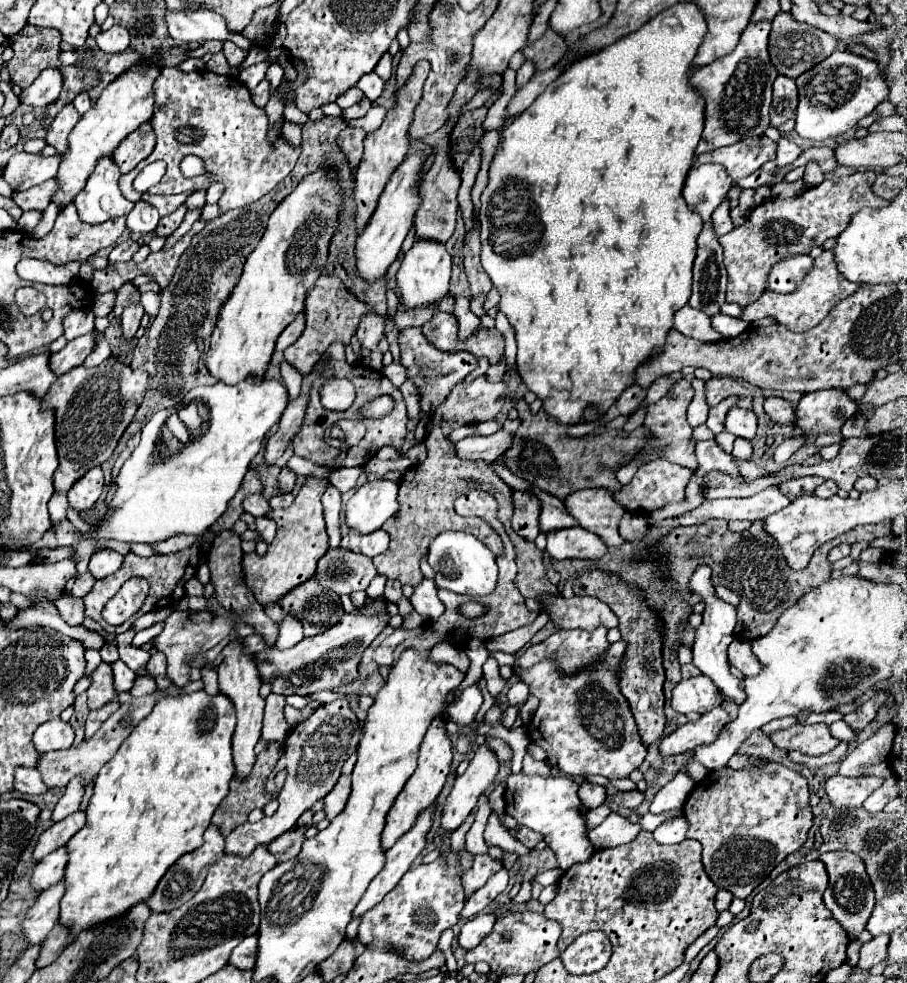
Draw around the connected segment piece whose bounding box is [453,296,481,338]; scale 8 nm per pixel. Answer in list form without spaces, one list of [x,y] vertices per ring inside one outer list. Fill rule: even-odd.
[[[453,296],[455,298],[455,316],[459,320],[459,338],[469,338],[479,326],[481,320],[469,310],[469,298],[465,296]]]

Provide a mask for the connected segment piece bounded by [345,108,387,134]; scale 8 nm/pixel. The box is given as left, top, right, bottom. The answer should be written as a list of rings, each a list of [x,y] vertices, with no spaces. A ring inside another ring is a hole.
[[[371,108],[362,118],[356,120],[345,119],[345,121],[352,127],[360,127],[366,129],[367,134],[369,134],[379,128],[385,118],[386,112],[387,111],[383,108]]]

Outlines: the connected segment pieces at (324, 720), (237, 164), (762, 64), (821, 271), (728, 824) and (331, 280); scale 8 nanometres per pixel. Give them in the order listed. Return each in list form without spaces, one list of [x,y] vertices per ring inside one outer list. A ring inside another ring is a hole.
[[[335,700],[331,704],[319,706],[305,722],[297,724],[291,728],[289,738],[283,742],[283,754],[275,766],[275,770],[285,770],[287,778],[285,784],[277,790],[277,800],[279,808],[271,818],[263,818],[255,824],[245,822],[243,826],[237,826],[227,838],[225,838],[225,854],[235,854],[235,856],[247,856],[251,854],[257,846],[265,846],[283,832],[291,830],[299,816],[303,814],[303,784],[307,776],[307,808],[309,810],[315,802],[323,800],[329,790],[337,784],[341,776],[341,768],[345,760],[355,752],[357,744],[361,740],[361,730],[359,730],[359,718],[355,712],[349,708],[345,700]]]
[[[163,68],[153,84],[153,96],[155,108],[149,124],[157,138],[155,148],[135,170],[119,178],[121,194],[131,202],[141,198],[141,192],[133,188],[135,176],[155,160],[165,160],[167,172],[157,186],[147,190],[149,194],[181,194],[191,188],[207,190],[209,184],[223,182],[227,190],[219,200],[219,206],[227,212],[257,202],[271,192],[293,170],[299,158],[301,148],[289,146],[281,136],[275,142],[275,148],[271,148],[267,140],[269,122],[263,108],[255,106],[251,92],[231,76],[217,76],[209,70],[185,74],[177,68]],[[189,154],[203,160],[207,176],[185,178],[181,174],[179,164]]]
[[[749,22],[731,54],[693,72],[691,86],[701,90],[705,102],[705,126],[699,146],[695,148],[695,156],[735,144],[743,138],[763,136],[769,126],[771,86],[777,78],[777,70],[767,52],[769,30],[769,22]]]
[[[827,250],[815,258],[815,266],[811,268],[811,274],[807,274],[807,278],[803,280],[803,286],[799,286],[799,290],[793,290],[791,294],[775,294],[771,290],[765,290],[759,296],[759,300],[755,300],[751,306],[745,306],[737,318],[745,320],[749,324],[753,324],[761,318],[773,318],[775,322],[787,326],[793,332],[807,332],[807,330],[815,328],[841,298],[851,296],[859,288],[861,288],[859,284],[851,284],[837,272],[835,256],[831,250]]]
[[[777,762],[741,770],[725,766],[723,770],[709,772],[707,778],[691,790],[683,814],[689,822],[687,838],[693,838],[703,846],[701,862],[707,876],[717,888],[729,890],[737,898],[747,898],[781,860],[793,854],[807,840],[807,832],[813,824],[807,780],[799,772]]]
[[[319,276],[315,286],[307,292],[305,308],[307,326],[299,340],[285,350],[285,360],[291,366],[295,366],[301,376],[307,376],[313,370],[313,366],[319,362],[319,356],[329,348],[331,342],[341,340],[343,344],[349,344],[351,334],[357,330],[361,316],[369,314],[369,308],[363,302],[359,302],[353,294],[349,294],[337,276]]]

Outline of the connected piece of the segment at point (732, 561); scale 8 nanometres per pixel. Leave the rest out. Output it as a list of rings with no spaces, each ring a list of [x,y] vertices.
[[[707,520],[701,526],[691,526],[691,528],[675,528],[667,536],[663,536],[655,546],[653,552],[649,554],[653,560],[661,562],[663,566],[663,576],[667,580],[673,580],[675,586],[673,590],[677,596],[695,606],[699,602],[699,596],[689,590],[689,578],[695,570],[697,564],[707,564],[711,566],[711,580],[713,586],[727,586],[735,594],[741,596],[741,602],[736,607],[737,623],[734,629],[735,637],[740,640],[753,640],[771,631],[775,626],[777,618],[785,608],[795,604],[803,594],[809,590],[817,588],[819,584],[827,582],[831,578],[831,564],[827,560],[827,554],[831,548],[839,544],[855,544],[855,542],[871,542],[881,536],[891,536],[891,522],[879,522],[879,524],[867,524],[867,526],[857,526],[849,530],[847,534],[838,536],[834,540],[825,542],[817,554],[813,554],[809,566],[805,570],[791,570],[787,562],[783,562],[783,552],[779,550],[777,542],[765,534],[763,524],[755,522],[747,532],[743,534],[733,534],[727,528],[727,522],[723,520]]]

